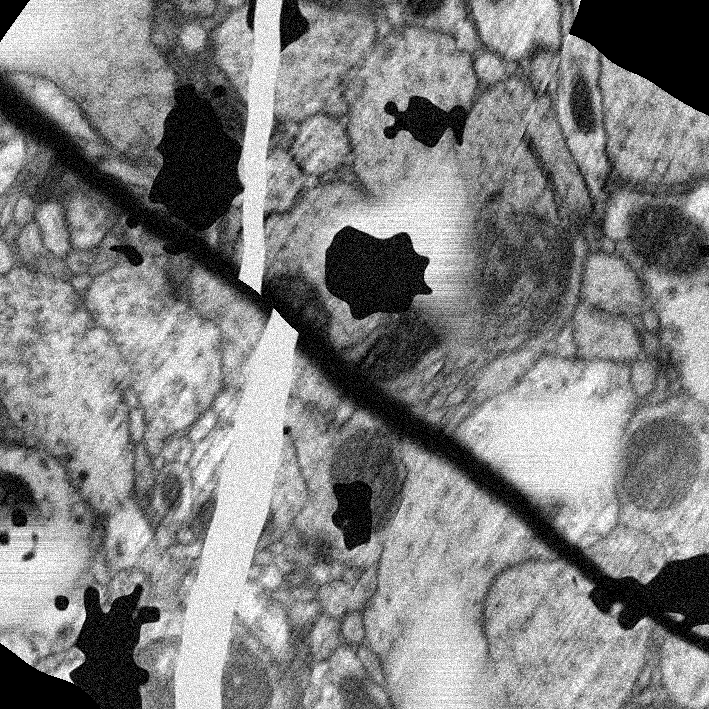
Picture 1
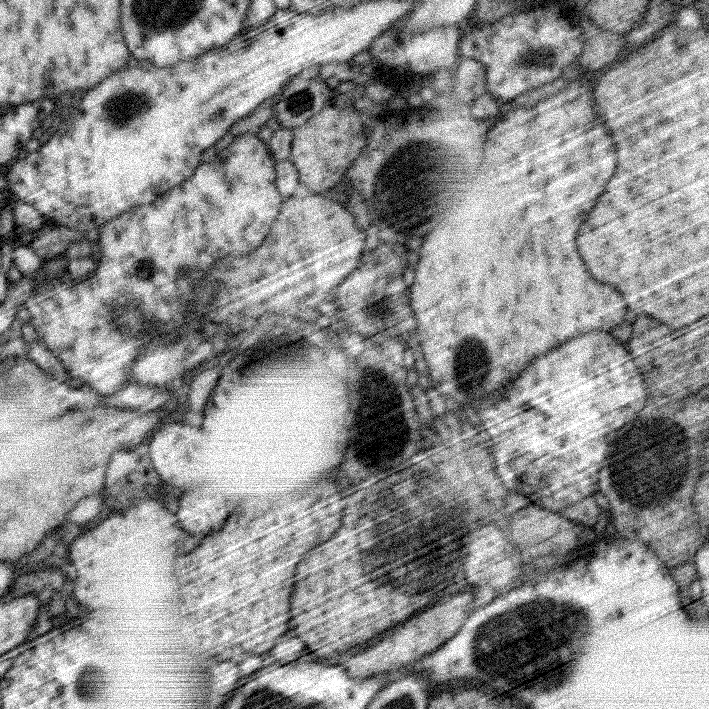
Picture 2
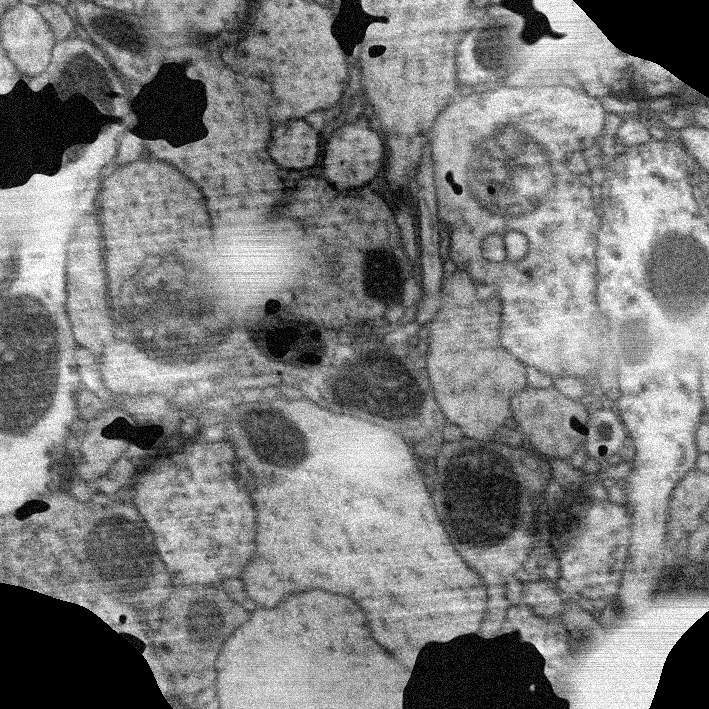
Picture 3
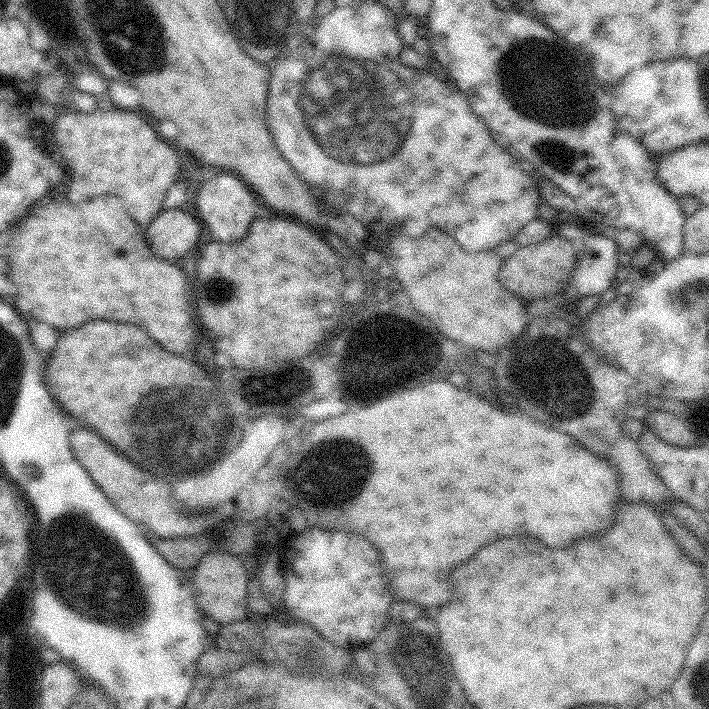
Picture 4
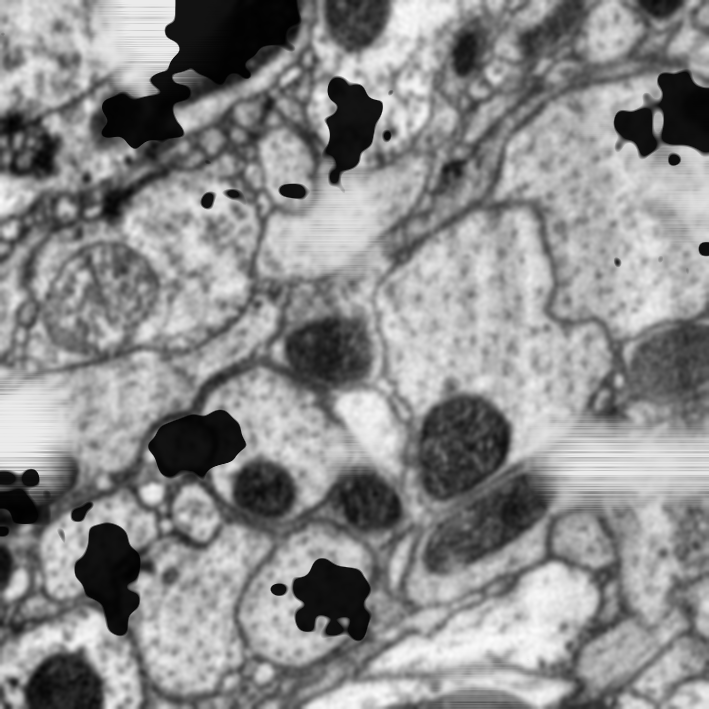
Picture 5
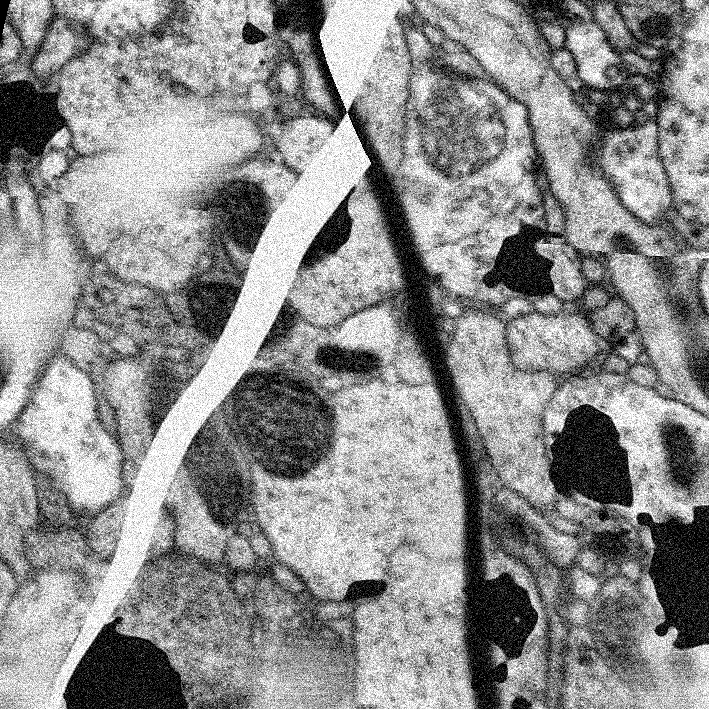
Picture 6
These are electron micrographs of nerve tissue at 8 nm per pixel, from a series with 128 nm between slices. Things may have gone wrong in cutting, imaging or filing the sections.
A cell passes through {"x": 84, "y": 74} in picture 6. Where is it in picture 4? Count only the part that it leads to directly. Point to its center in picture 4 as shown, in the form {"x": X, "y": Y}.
{"x": 73, "y": 263}

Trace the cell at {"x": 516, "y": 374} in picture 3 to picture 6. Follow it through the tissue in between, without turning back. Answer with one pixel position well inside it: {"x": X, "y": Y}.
{"x": 507, "y": 403}

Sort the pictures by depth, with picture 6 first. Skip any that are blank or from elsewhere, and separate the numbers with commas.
6, 5, 4, 3, 2, 1

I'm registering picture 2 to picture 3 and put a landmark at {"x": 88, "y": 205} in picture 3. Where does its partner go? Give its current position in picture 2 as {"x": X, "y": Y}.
{"x": 354, "y": 660}

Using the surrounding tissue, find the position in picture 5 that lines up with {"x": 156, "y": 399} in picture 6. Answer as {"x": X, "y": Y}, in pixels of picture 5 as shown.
{"x": 464, "y": 547}

